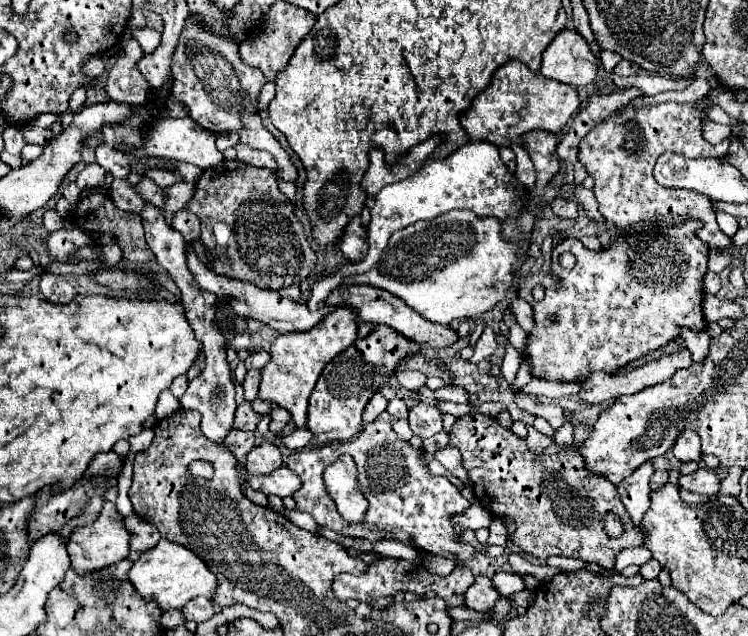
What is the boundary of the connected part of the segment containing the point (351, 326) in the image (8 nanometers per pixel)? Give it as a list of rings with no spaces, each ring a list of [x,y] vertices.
[[[334,308],[318,328],[312,328],[310,332],[292,332],[282,334],[274,340],[270,348],[270,362],[262,368],[262,382],[260,382],[260,400],[276,402],[278,406],[286,408],[296,428],[306,428],[306,408],[308,408],[308,396],[316,386],[318,376],[322,374],[324,366],[344,352],[350,344],[354,344],[358,334],[358,324],[354,324],[356,312],[352,308]]]

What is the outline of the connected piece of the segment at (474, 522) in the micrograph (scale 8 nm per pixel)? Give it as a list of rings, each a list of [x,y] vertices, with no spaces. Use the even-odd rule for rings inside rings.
[[[478,502],[466,510],[466,516],[458,516],[458,524],[466,524],[468,530],[478,530],[478,528],[490,526],[490,520],[492,520],[492,514]]]

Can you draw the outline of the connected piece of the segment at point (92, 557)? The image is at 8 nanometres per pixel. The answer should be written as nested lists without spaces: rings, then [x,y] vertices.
[[[104,502],[104,508],[98,516],[98,520],[92,526],[84,526],[84,528],[74,528],[74,532],[70,534],[68,542],[66,542],[66,550],[70,556],[70,566],[74,568],[74,572],[78,572],[80,576],[84,576],[86,572],[96,572],[102,570],[106,566],[112,566],[120,560],[124,560],[130,552],[128,548],[128,538],[130,532],[126,532],[126,528],[122,528],[122,524],[118,524],[118,520],[110,520],[110,516],[116,516],[116,508],[112,502]]]

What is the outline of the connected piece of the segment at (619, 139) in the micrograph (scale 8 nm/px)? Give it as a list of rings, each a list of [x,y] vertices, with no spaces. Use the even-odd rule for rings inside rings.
[[[664,102],[656,106],[642,106],[634,112],[634,108],[626,108],[608,116],[602,124],[594,126],[588,136],[580,142],[578,158],[586,166],[588,174],[594,178],[594,194],[598,202],[598,210],[618,228],[628,228],[636,222],[666,218],[666,220],[686,220],[698,218],[704,222],[700,228],[700,238],[716,250],[724,250],[732,244],[732,240],[722,234],[716,224],[716,212],[706,196],[698,196],[696,192],[662,188],[654,180],[654,164],[656,158],[664,152],[680,152],[686,158],[724,158],[728,152],[728,140],[712,146],[702,138],[702,112],[694,108],[694,104],[678,104]]]

